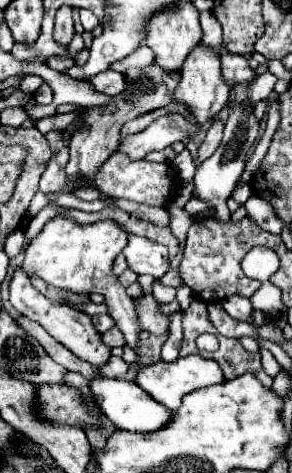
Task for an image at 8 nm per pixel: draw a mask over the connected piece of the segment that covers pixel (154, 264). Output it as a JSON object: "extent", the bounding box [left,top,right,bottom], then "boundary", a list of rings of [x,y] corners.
{"extent":[122,235,170,279],"boundary":[[[130,235],[130,245],[122,251],[126,255],[128,267],[136,271],[138,275],[148,273],[154,279],[160,279],[168,273],[170,263],[168,263],[168,247],[152,243],[144,237]]]}

